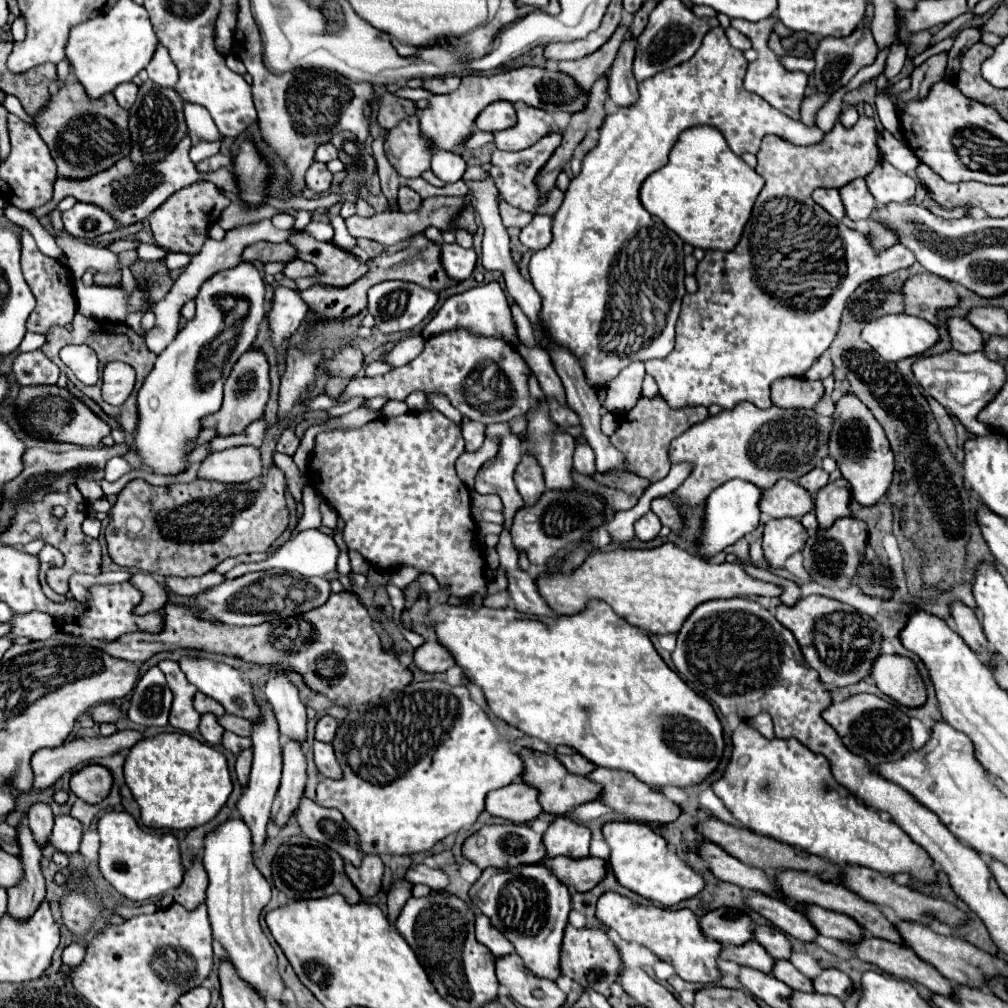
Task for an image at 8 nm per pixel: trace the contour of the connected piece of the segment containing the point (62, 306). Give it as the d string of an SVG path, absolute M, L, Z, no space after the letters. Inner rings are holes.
M18 228L18 232L20 232L20 240L22 240L22 274L24 274L28 286L34 292L34 298L36 298L36 308L28 316L26 330L38 332L38 334L48 334L48 328L68 326L76 314L76 298L72 294L74 292L74 286L72 286L74 276L60 260L44 256L38 250L32 234L26 228Z

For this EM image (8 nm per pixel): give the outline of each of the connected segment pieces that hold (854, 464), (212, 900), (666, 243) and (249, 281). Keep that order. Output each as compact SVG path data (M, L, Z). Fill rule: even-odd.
M846 392L832 414L832 432L828 440L828 456L836 460L842 476L850 482L854 500L862 506L876 504L888 490L894 472L894 452L878 420L874 420L868 406L852 392Z
M228 818L206 834L204 868L210 878L206 888L206 906L214 940L226 948L228 960L244 982L256 988L262 998L270 996L284 1006L286 1002L282 1000L282 994L286 986L278 972L278 958L260 926L260 910L270 902L270 884L254 864L252 832L248 826L244 826L242 818ZM268 968L272 970L270 974Z
M714 28L710 30L704 40L702 40L702 46L698 48L698 52L684 64L678 64L674 68L668 68L664 72L658 72L656 76L648 78L648 80L642 80L638 84L638 92L640 92L640 98L628 106L628 108L618 108L614 114L608 114L604 118L604 124L600 126L600 140L598 144L584 156L584 162L582 162L582 170L576 178L572 178L568 190L564 192L564 202L560 204L558 212L554 214L552 218L552 242L542 248L542 250L536 250L530 258L530 264L528 264L528 270L530 270L530 280L532 280L532 286L536 288L536 292L540 294L542 298L542 308L540 308L540 324L544 324L544 332L548 332L548 340L552 340L552 344L560 344L562 348L568 348L576 360L580 362L584 374L586 374L586 380L588 384L596 386L596 388L602 388L602 386L608 386L610 380L614 380L622 368L626 368L630 362L646 362L646 360L652 360L652 358L666 358L672 350L674 350L674 324L678 320L678 314L680 314L680 302L682 302L682 296L686 294L684 290L684 252L682 252L682 240L676 232L670 232L670 234L662 234L662 226L656 226L652 216L648 214L648 210L640 204L640 198L638 198L638 190L642 186L642 182L652 174L656 172L658 168L662 168L666 162L668 162L668 154L672 150L672 146L676 144L678 136L682 130L690 128L690 126L700 126L700 124L710 124L710 126L716 126L718 130L724 132L724 138L728 142L728 146L732 148L732 152L736 156L742 156L744 152L752 152L756 154L758 148L760 148L760 140L762 136L766 134L776 134L792 144L816 144L818 140L822 140L824 132L820 128L808 128L804 126L802 122L798 120L792 120L788 116L784 116L782 112L776 112L776 108L772 108L764 98L756 96L754 92L748 92L744 86L742 86L742 80L744 80L744 74L746 74L746 68L748 68L748 60L744 58L742 50L730 46L726 34L722 28ZM656 226L656 240L646 240L644 236L638 236L642 230L652 230Z
M242 262L236 268L218 272L200 286L200 292L196 294L196 316L186 322L172 344L168 344L168 348L158 356L154 370L148 374L138 392L140 420L136 450L142 456L142 464L152 466L154 474L178 474L184 470L184 460L190 450L186 444L198 436L200 420L220 408L226 376L232 372L232 366L238 362L238 358L252 348L264 316L264 276L252 262ZM216 296L240 296L250 302L250 310L244 320L246 328L250 326L250 346L234 346L226 356L216 356L214 348L210 352L212 356L208 356L208 346L224 330L224 312Z

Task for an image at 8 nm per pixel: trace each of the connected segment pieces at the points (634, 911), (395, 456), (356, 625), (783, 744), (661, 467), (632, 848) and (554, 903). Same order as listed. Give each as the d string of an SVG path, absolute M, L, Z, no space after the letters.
M604 892L596 902L596 918L606 930L618 932L622 940L646 946L660 960L672 964L682 980L702 982L702 984L718 980L716 960L722 944L718 944L716 940L708 940L700 932L698 918L688 908L672 910L658 906L640 906L616 892Z
M428 410L428 412L408 412L404 416L398 418L390 418L390 420L374 420L364 424L358 430L330 430L330 432L322 432L316 436L316 448L312 452L312 458L308 462L308 480L310 486L326 500L334 506L334 510L338 512L338 516L344 520L344 542L348 546L348 550L356 550L360 552L368 564L372 564L378 570L392 570L392 568L400 568L400 566L416 566L420 572L430 572L436 576L436 580L440 582L440 586L450 584L452 586L452 596L458 598L468 598L474 592L484 594L486 590L486 578L484 578L484 556L480 554L480 550L472 548L474 542L474 532L476 532L476 524L472 520L470 514L470 490L466 488L466 484L456 476L454 470L454 462L458 460L458 456L464 454L464 438L462 438L462 430L456 422L448 420L444 414L440 414L438 410Z
M338 592L316 610L290 616L286 620L264 622L250 628L232 628L212 624L186 612L184 606L166 606L166 630L158 634L128 632L114 642L98 642L100 650L114 658L144 662L152 654L176 648L198 648L206 652L222 652L256 664L284 664L300 672L310 688L326 694L332 702L350 706L350 702L366 704L384 692L400 690L412 682L412 672L380 648L380 638L372 628L372 618L350 592Z
M740 722L738 730L732 734L730 762L724 774L716 782L712 782L712 790L732 812L734 818L744 828L756 834L764 834L784 844L802 848L810 854L828 858L834 864L868 866L872 870L886 872L890 876L898 872L906 872L922 882L936 880L936 870L930 856L916 842L912 842L912 838L902 828L898 828L890 820L882 820L876 810L872 810L864 802L858 802L856 796L850 794L850 790L840 786L830 772L830 764L826 756L814 754L810 748L804 748L804 744L800 744L794 738L766 740L748 722Z
M660 394L654 398L642 396L638 404L620 418L620 426L610 436L610 442L614 444L614 448L618 448L624 454L626 472L638 474L654 482L654 480L662 480L670 470L670 462L668 462L670 440L706 418L708 418L708 408L704 406L686 406L686 408L674 410L674 408L668 408L666 400Z
M606 822L602 826L602 836L610 846L610 868L624 888L664 906L674 906L680 900L692 898L704 888L704 880L678 856L670 856L666 852L666 840L646 824Z
M542 864L516 866L512 870L486 868L474 882L470 898L480 902L480 910L492 920L492 924L512 942L516 954L524 960L524 966L540 978L556 980L560 976L558 958L562 932L568 924L570 894L568 888Z

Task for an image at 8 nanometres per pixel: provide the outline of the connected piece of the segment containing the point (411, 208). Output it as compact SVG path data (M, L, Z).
M400 186L398 190L398 206L402 212L418 212L422 206L422 198L408 186Z

